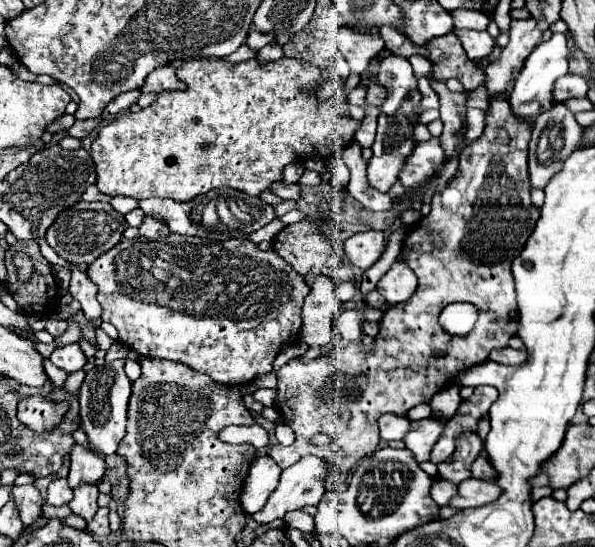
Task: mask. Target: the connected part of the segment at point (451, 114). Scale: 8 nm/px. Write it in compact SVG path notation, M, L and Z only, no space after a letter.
M428 74L429 83L441 101L441 121L443 121L443 133L441 133L441 147L445 147L445 163L453 157L457 157L465 147L465 131L467 131L467 119L465 119L465 101L469 99L469 93L451 93L443 82L436 81Z

